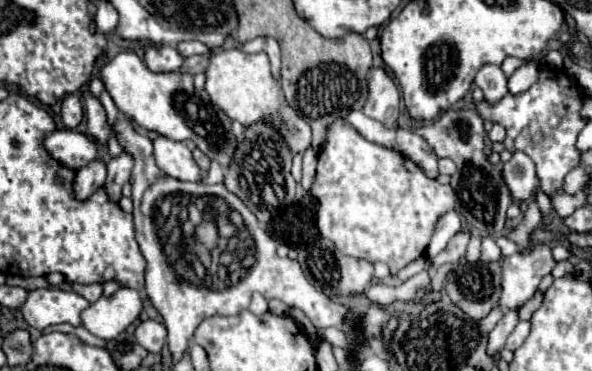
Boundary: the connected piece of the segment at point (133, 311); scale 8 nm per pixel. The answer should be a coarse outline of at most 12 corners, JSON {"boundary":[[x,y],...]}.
{"boundary":[[121,287],[81,313],[83,327],[105,341],[143,311],[139,291]]}

